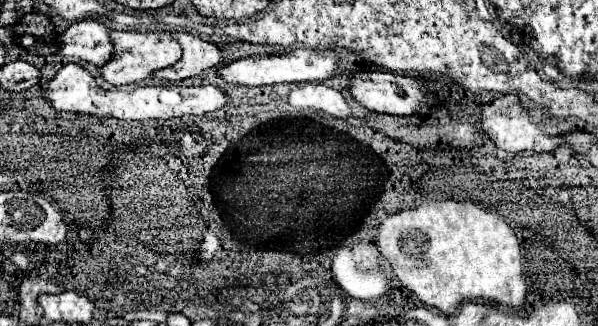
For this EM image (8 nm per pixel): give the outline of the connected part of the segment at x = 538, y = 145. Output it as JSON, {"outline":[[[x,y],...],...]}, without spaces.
{"outline":[[[502,96],[488,104],[482,112],[482,132],[486,132],[498,148],[508,152],[520,152],[520,150],[534,150],[534,152],[552,152],[562,144],[560,136],[544,134],[544,128],[536,124],[530,116],[530,110],[524,108],[518,96]]]}

